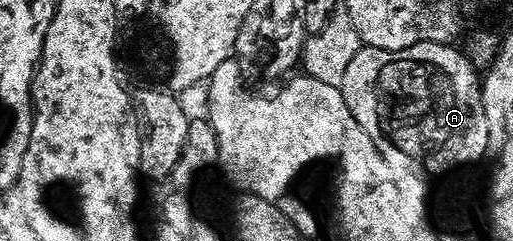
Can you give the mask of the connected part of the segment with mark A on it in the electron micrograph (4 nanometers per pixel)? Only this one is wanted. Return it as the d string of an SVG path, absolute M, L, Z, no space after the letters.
M420 42L402 50L362 45L347 65L340 87L347 108L351 108L351 116L359 120L382 156L404 173L414 176L445 174L460 166L473 166L485 153L490 153L487 116L483 112L481 95L482 79L468 53L461 51L460 54L457 48L448 42Z

